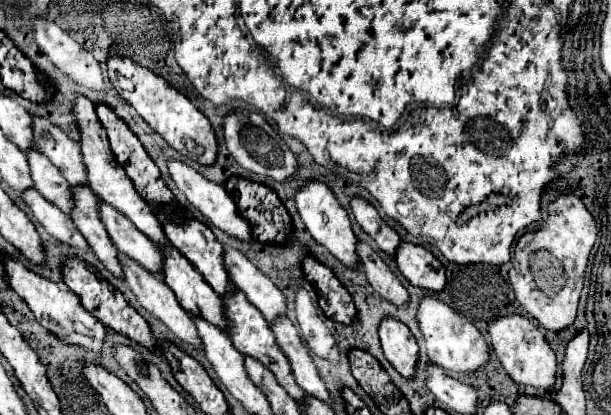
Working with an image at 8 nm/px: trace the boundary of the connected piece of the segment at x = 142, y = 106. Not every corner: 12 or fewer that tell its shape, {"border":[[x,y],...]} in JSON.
{"border":[[109,54],[113,88],[177,152],[213,164],[209,120],[167,80]]}

